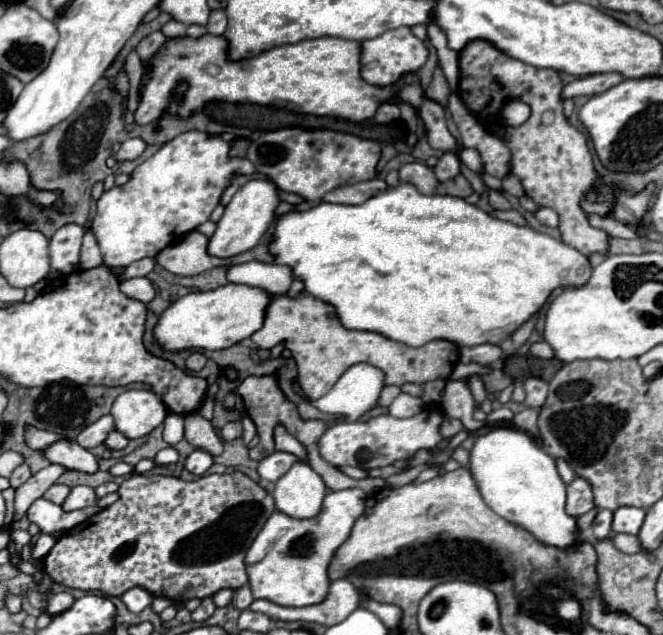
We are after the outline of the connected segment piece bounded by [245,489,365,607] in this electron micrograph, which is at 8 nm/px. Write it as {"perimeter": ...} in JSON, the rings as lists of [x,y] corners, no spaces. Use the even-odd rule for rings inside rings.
{"perimeter":[[[343,489],[327,493],[321,515],[315,519],[293,519],[281,511],[275,511],[261,533],[251,543],[245,565],[249,575],[249,587],[255,599],[269,599],[277,605],[305,607],[321,603],[329,591],[327,565],[335,549],[349,537],[353,523],[365,509],[365,493],[361,489]]]}

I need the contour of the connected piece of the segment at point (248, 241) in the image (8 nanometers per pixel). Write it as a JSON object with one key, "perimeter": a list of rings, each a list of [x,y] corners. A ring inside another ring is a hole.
{"perimeter":[[[253,179],[249,183],[245,183],[231,199],[231,203],[225,207],[223,217],[217,223],[217,229],[213,233],[213,237],[209,239],[209,247],[207,253],[219,259],[231,259],[243,251],[253,249],[255,245],[259,245],[259,241],[263,239],[269,221],[273,219],[273,211],[279,203],[279,195],[277,195],[277,187],[273,181],[259,181]]]}

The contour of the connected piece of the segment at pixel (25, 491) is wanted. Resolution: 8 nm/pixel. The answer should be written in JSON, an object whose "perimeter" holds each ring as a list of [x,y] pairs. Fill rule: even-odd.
{"perimeter":[[[49,465],[43,471],[35,473],[29,477],[29,481],[25,481],[19,489],[17,489],[17,497],[15,497],[15,515],[13,521],[21,521],[27,515],[27,509],[31,507],[33,501],[37,501],[39,497],[45,495],[45,491],[59,479],[61,473],[65,473],[67,469],[63,465]]]}

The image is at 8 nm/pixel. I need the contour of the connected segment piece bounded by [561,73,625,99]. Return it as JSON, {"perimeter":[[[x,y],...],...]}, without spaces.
{"perimeter":[[[601,73],[601,75],[589,75],[589,77],[581,77],[571,81],[569,85],[565,85],[561,97],[577,97],[577,95],[597,95],[603,93],[611,87],[615,87],[617,83],[621,83],[625,77],[619,73]]]}

